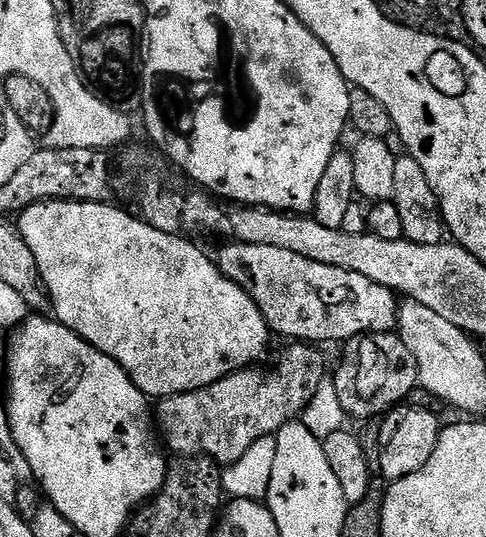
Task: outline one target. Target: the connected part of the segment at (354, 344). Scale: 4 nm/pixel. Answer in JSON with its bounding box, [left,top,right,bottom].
[334,332,420,418]

